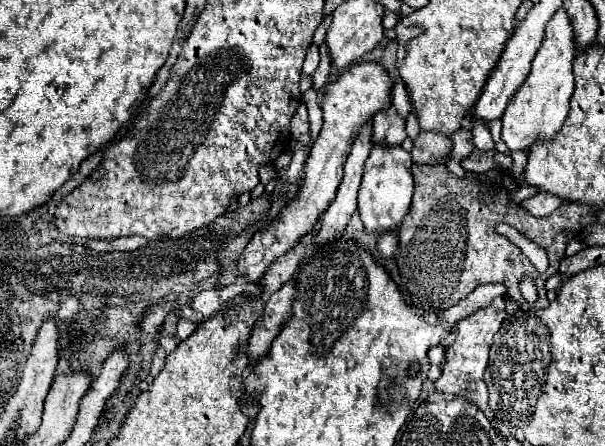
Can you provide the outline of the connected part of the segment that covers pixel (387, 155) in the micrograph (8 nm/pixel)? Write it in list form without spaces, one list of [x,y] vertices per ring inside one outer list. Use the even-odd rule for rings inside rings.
[[[381,144],[373,146],[365,162],[365,172],[359,188],[359,212],[365,230],[381,234],[387,230],[395,230],[401,224],[401,220],[409,210],[411,194],[413,194],[411,166],[413,166],[411,154],[405,152],[401,146],[391,146],[391,148],[385,148]]]

